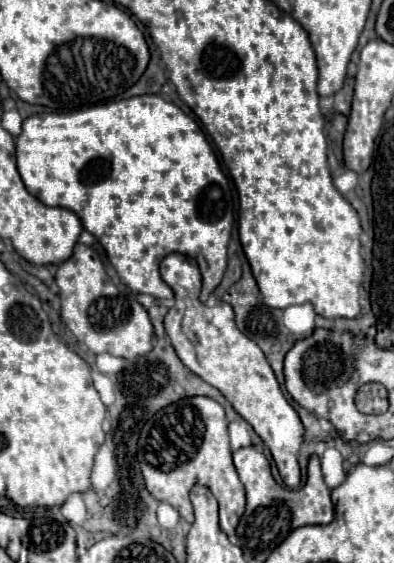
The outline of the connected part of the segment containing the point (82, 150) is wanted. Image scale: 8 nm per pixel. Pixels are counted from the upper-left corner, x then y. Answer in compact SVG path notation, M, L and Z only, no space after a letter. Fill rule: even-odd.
M138 95L138 97L118 101L112 100L108 103L94 105L94 107L86 107L86 109L32 115L32 117L24 119L22 133L16 139L16 165L18 165L18 173L20 173L20 177L22 177L30 195L40 199L48 207L64 207L64 209L74 211L80 217L84 229L94 233L94 237L104 247L104 251L108 255L108 261L116 269L120 281L124 285L128 285L134 293L148 293L156 299L168 299L168 297L172 299L172 289L162 281L160 271L158 271L160 261L170 253L182 253L182 255L188 255L188 257L198 261L200 273L202 273L200 301L206 301L208 295L218 287L218 283L224 275L224 269L226 269L226 249L228 249L228 241L230 241L230 233L232 233L232 225L234 225L234 215L236 215L236 209L238 209L238 195L234 195L234 189L232 189L230 181L226 179L226 175L222 173L222 169L218 165L218 159L216 159L210 143L206 141L202 129L198 127L198 123L194 119L190 119L174 103L164 101L160 95Z

